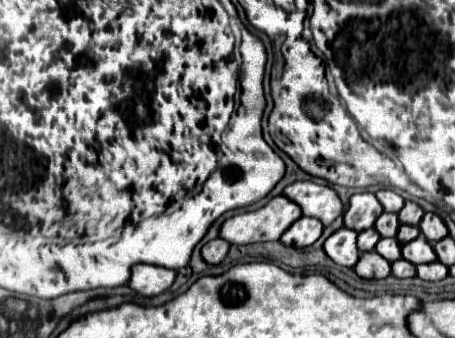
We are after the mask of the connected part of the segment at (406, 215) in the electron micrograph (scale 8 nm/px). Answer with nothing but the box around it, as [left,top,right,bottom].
[399,202,423,226]

